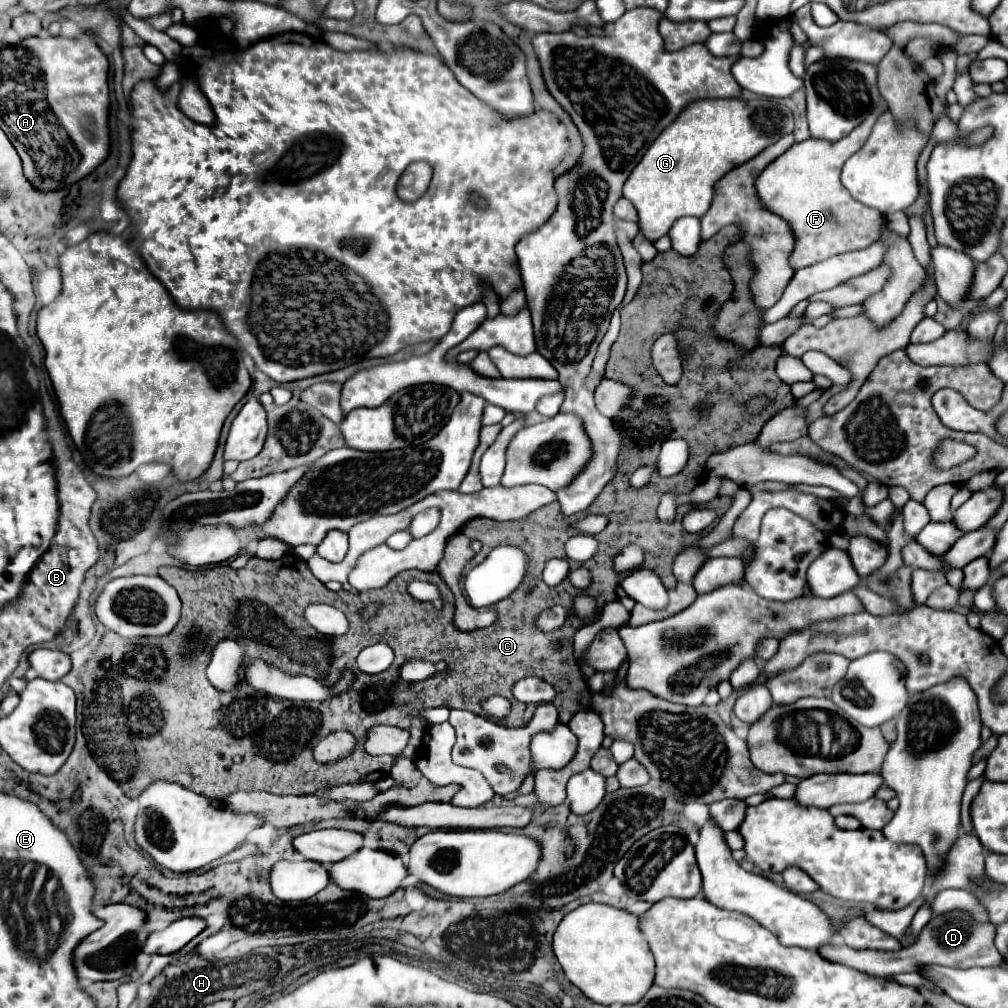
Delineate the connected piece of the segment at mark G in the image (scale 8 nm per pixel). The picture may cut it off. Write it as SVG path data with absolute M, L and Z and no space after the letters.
M771 98L695 100L649 146L643 160L637 164L637 168L627 178L627 182L623 186L623 196L633 202L633 206L639 212L641 230L645 232L645 236L649 240L655 242L671 230L671 226L677 218L683 218L683 216L701 218L709 210L711 198L713 198L713 188L715 188L717 180L723 178L723 174L727 174L735 166L741 166L747 160L751 160L761 150L775 144L779 138L783 138L789 132L793 132L793 112L777 100L771 100Z

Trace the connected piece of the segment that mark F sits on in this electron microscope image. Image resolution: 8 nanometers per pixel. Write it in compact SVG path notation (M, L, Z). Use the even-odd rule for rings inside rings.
M881 104L869 118L865 118L865 122L861 122L861 126L857 126L857 130L851 130L851 134L839 138L837 142L825 142L817 138L795 142L759 174L755 184L761 202L767 206L767 210L785 218L797 236L797 246L789 260L795 270L841 252L867 248L879 240L883 230L881 212L853 200L843 188L839 174L845 160L865 144L865 138L869 138L873 122L877 122L877 114L881 114L881 110L887 108Z

